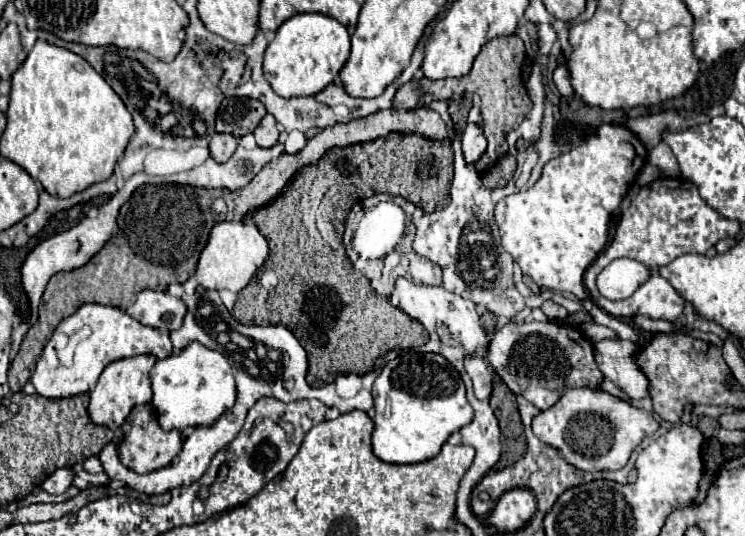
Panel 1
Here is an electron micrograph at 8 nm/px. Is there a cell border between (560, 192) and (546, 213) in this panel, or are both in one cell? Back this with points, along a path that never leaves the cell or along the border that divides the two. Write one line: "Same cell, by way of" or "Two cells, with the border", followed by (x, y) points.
Same cell, by way of (548, 219)

